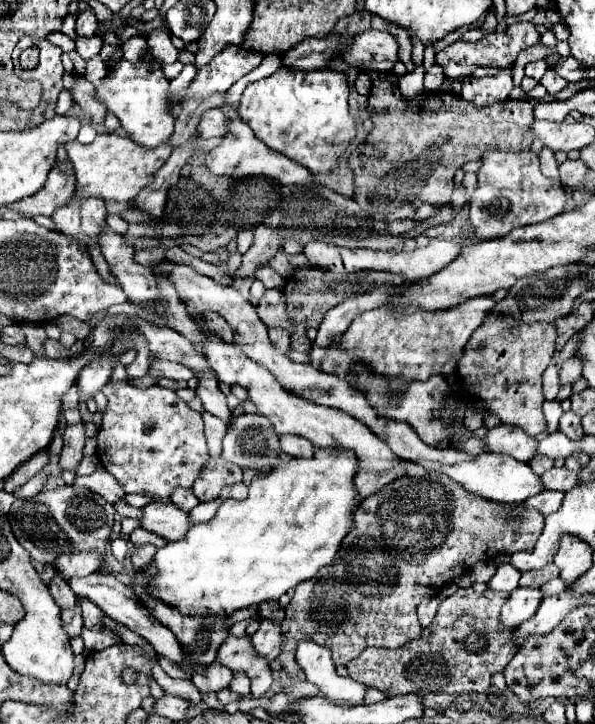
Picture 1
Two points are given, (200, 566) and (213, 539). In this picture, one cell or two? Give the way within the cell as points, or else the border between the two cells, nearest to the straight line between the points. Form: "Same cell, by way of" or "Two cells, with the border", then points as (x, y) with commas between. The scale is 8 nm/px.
Same cell, by way of (208, 553)

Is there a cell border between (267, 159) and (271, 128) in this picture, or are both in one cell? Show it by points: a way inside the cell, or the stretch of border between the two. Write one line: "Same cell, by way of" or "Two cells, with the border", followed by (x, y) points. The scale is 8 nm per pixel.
Two cells, with the border (240, 117), (243, 122), (246, 122), (251, 127), (255, 136), (271, 150), (280, 152), (287, 156), (287, 158), (302, 164), (314, 175)

